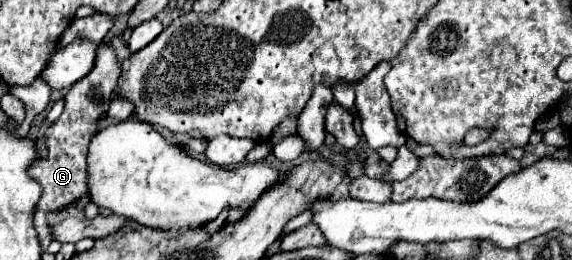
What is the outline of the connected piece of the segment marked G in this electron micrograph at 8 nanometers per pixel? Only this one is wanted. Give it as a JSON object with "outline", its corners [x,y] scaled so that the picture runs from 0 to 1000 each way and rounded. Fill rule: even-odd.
{"outline":[[[173,165],[170,235],[163,273],[135,312],[121,358],[114,365],[114,419],[107,450],[79,504],[82,596],[65,612],[51,650],[51,681],[61,681],[75,727],[68,758],[68,819],[107,812],[152,750],[152,573],[159,527],[173,504],[173,465],[187,450],[194,365],[201,342],[201,312],[208,304],[208,242],[205,219],[187,165]]]}

